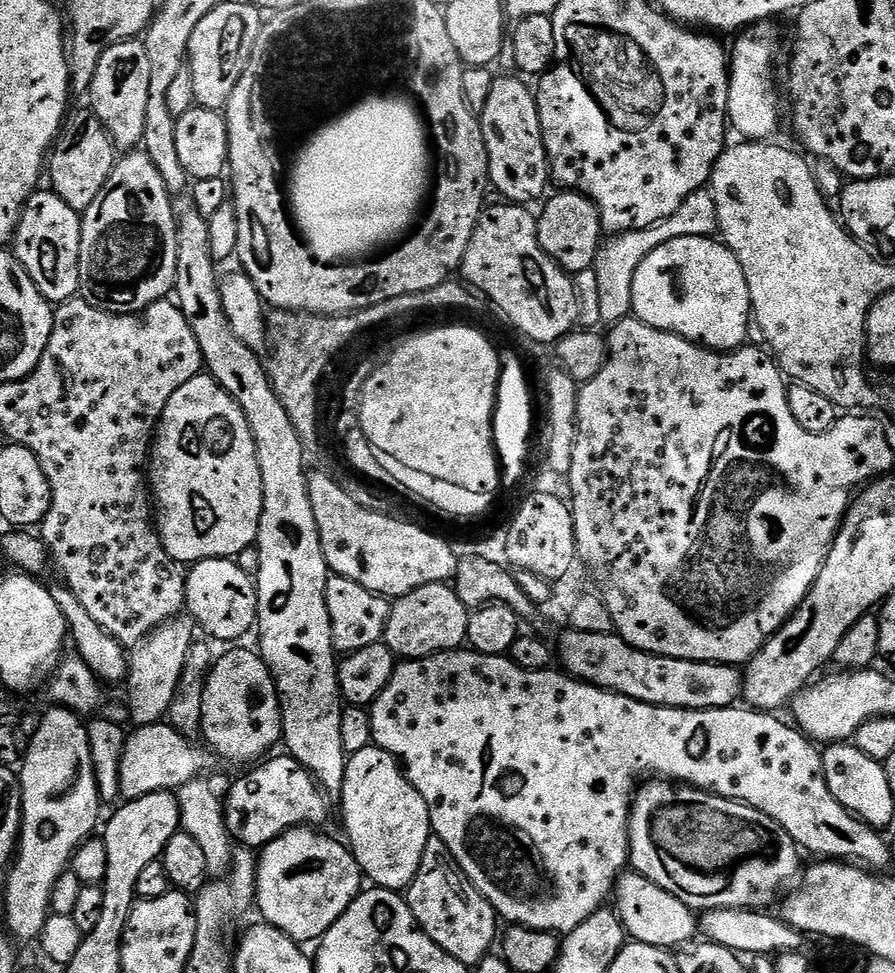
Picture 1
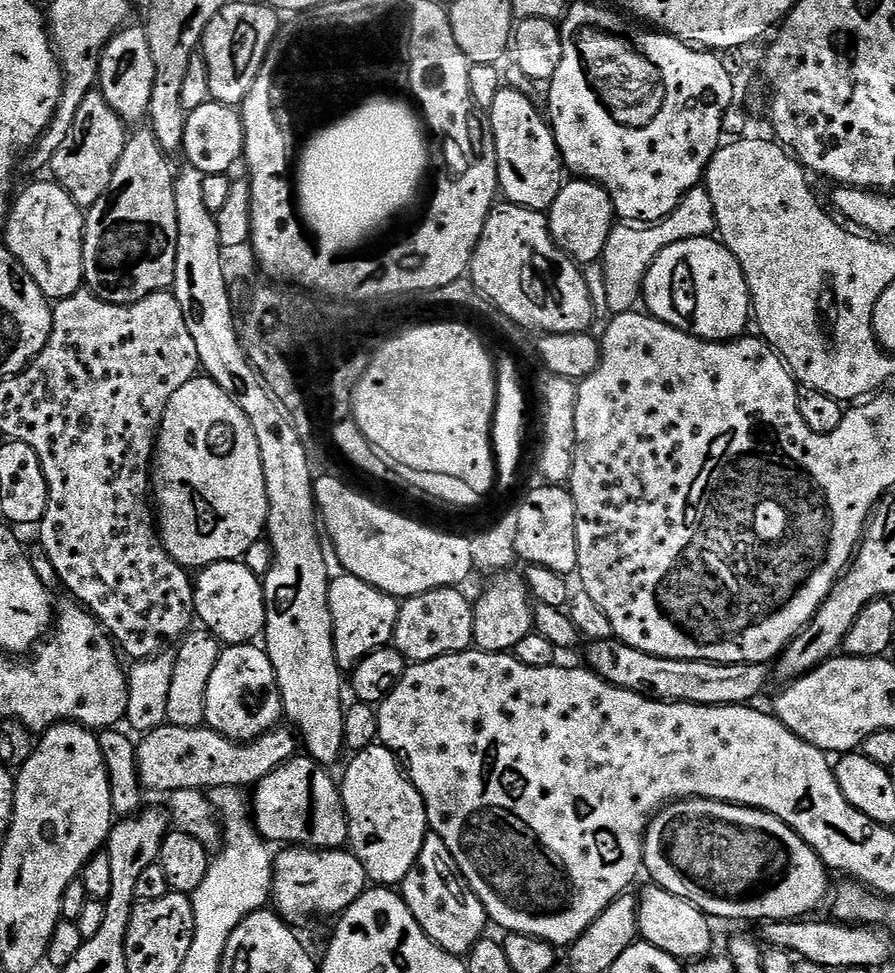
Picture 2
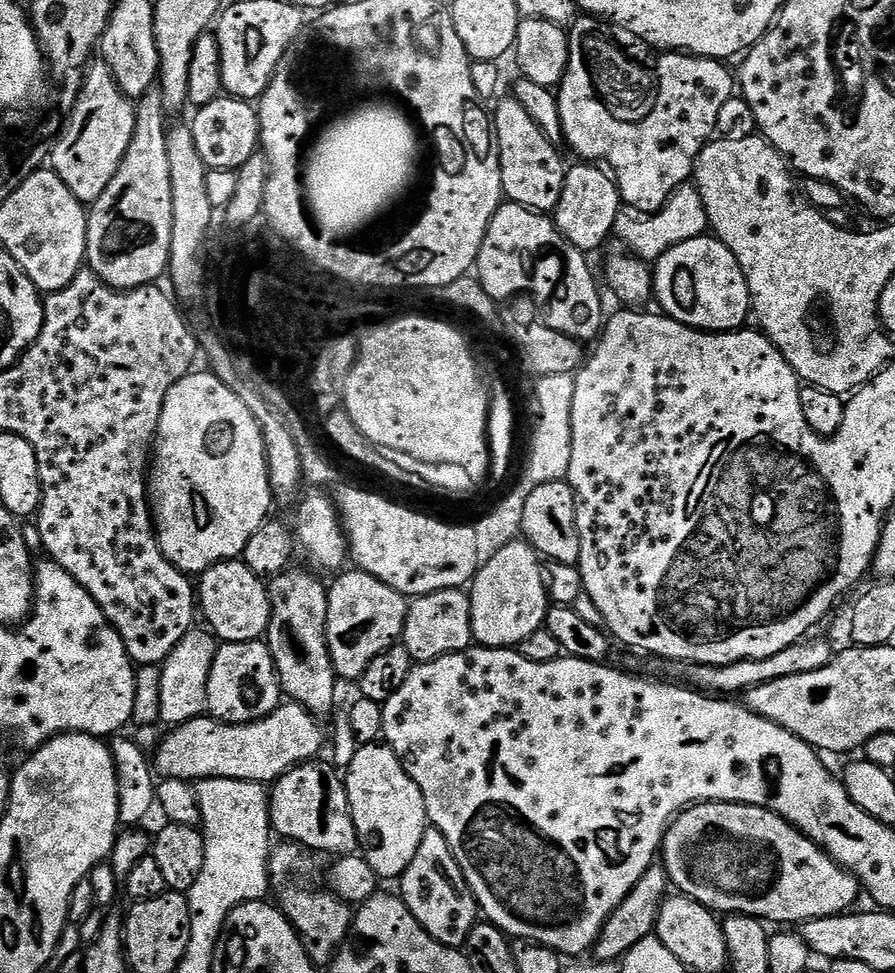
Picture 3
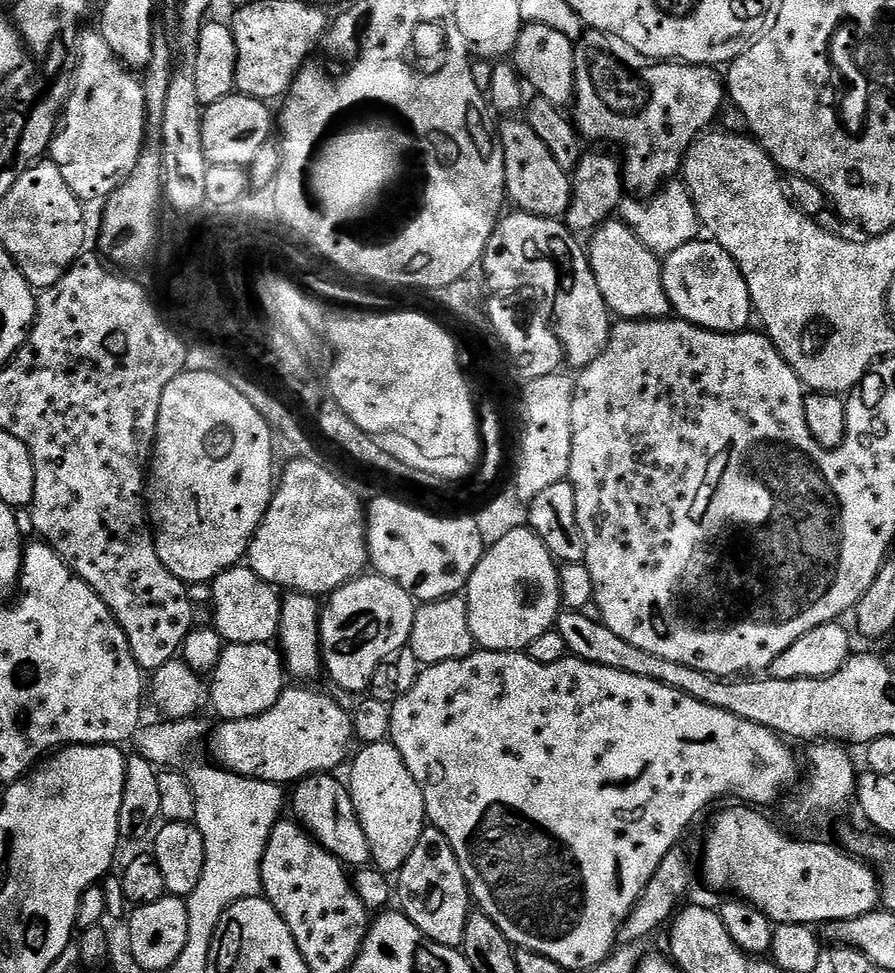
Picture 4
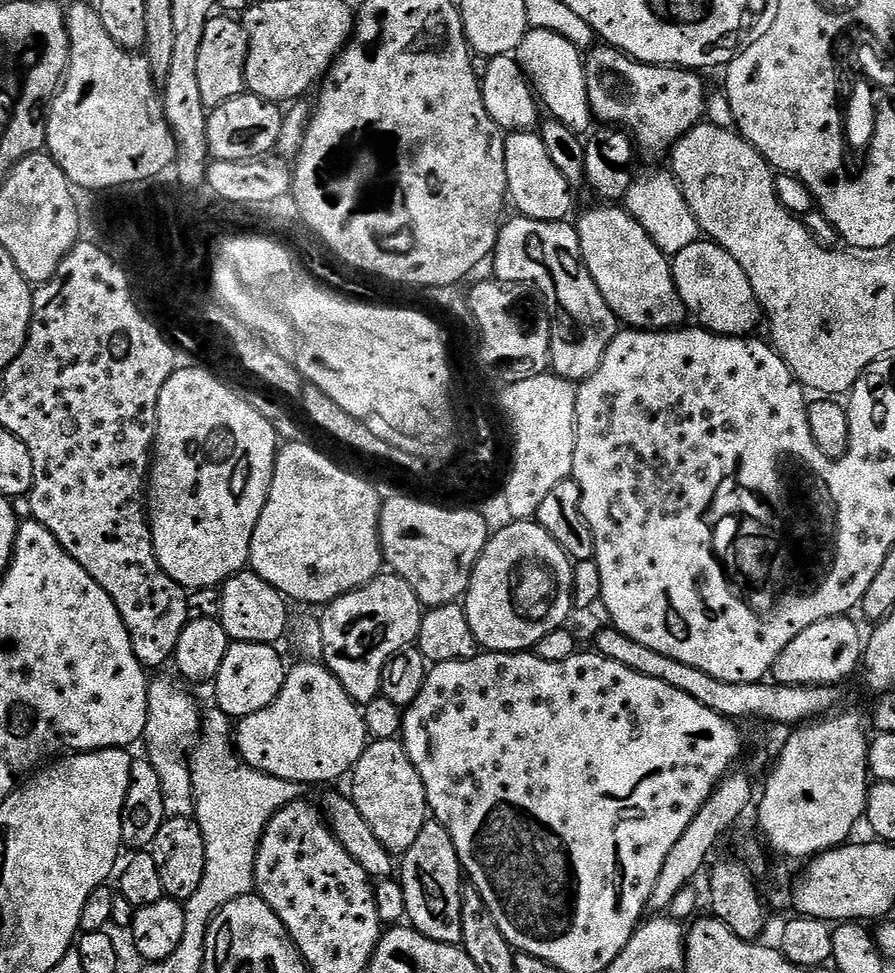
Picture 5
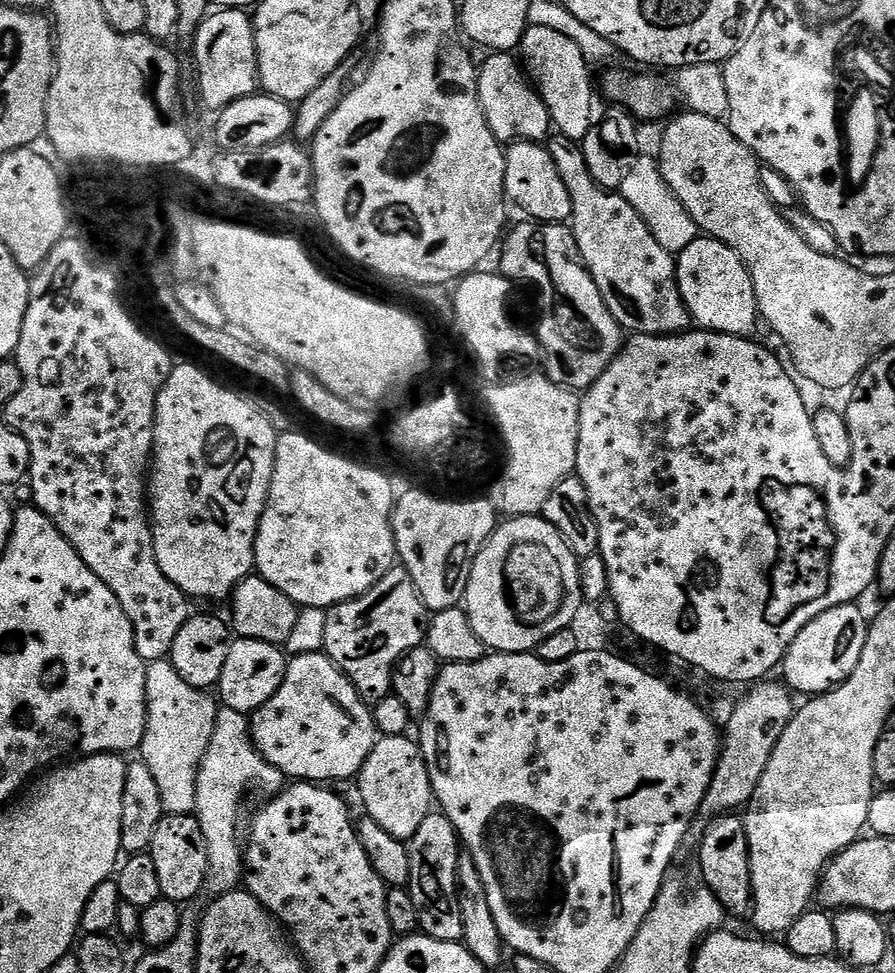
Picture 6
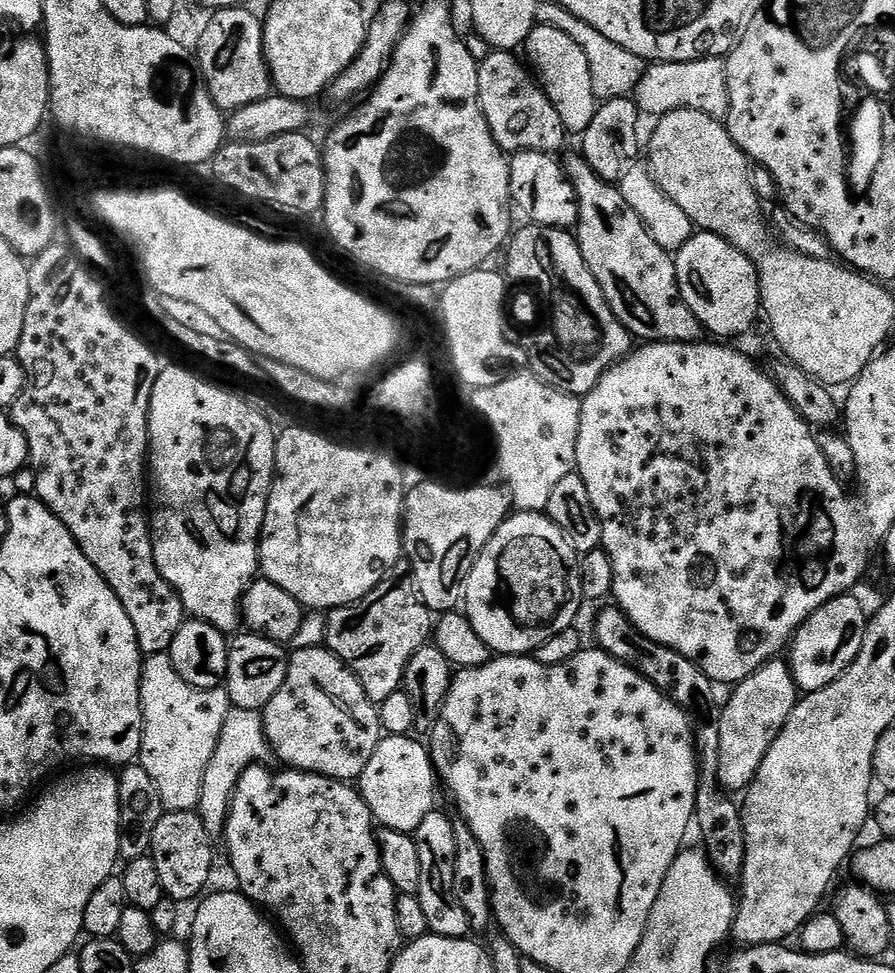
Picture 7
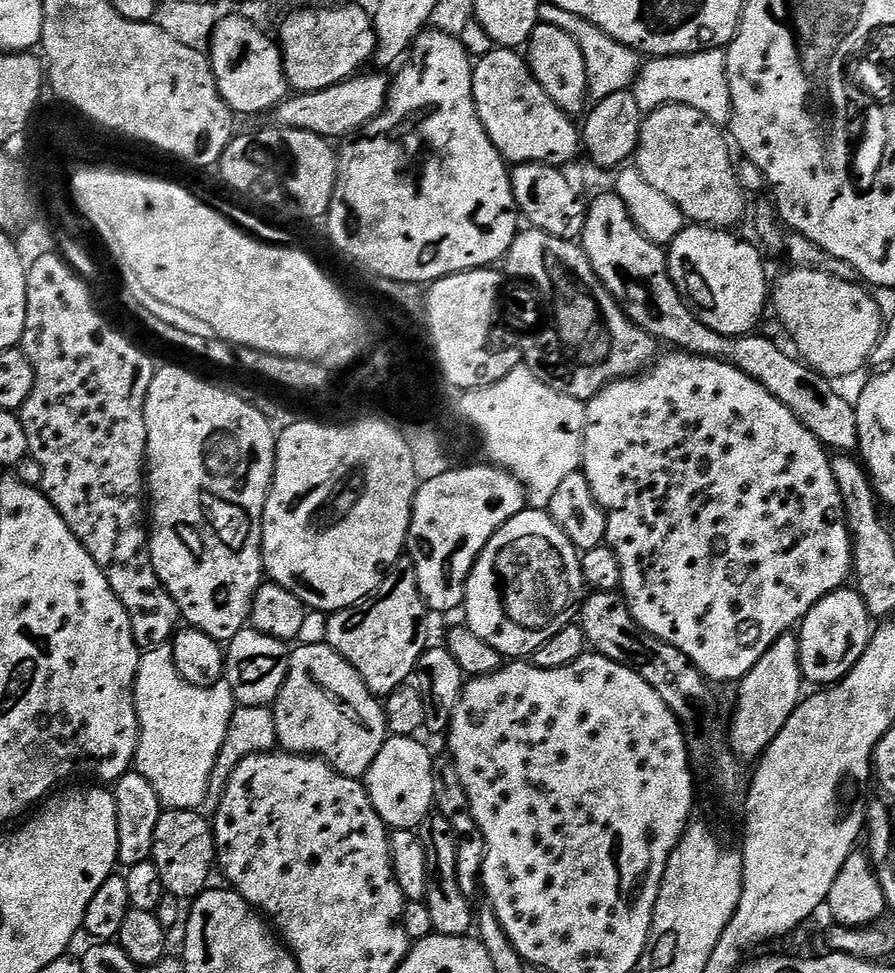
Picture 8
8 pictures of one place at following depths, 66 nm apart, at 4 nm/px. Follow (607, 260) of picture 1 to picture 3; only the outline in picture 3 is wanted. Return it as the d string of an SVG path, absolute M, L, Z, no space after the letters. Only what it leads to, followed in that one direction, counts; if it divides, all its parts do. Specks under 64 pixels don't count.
M689 182L683 184L678 190L674 190L672 197L654 213L644 214L638 218L635 211L621 210L616 219L614 236L615 239L620 239L621 242L628 247L625 249L627 249L631 255L635 256L636 259L645 262L655 262L662 258L662 254L666 254L666 250L670 250L682 242L690 242L690 238L698 238L699 236L705 235L708 231L708 215L706 214L706 206L702 202L702 194L696 189L695 183Z

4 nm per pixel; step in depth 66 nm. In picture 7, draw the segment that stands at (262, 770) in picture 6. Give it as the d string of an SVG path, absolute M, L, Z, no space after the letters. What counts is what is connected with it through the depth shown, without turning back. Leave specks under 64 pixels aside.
M235 706L229 708L225 722L222 723L222 732L221 737L218 738L217 748L214 750L213 757L210 758L209 765L206 766L198 809L206 830L213 838L223 837L224 825L228 818L228 807L232 805L232 795L236 789L238 778L242 778L242 774L253 764L268 762L268 759L271 761L273 756L272 747L266 738L263 715L245 708Z

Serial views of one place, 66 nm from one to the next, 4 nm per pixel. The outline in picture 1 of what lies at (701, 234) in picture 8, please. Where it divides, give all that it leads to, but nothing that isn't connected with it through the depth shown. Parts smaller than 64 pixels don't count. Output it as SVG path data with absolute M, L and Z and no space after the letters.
M710 236L674 238L674 242L666 242L642 258L634 274L632 316L646 322L646 326L673 332L714 352L733 352L735 348L745 347L748 324L750 328L754 320L750 286L746 286L746 274L742 274L738 258L734 258L732 251L719 239Z

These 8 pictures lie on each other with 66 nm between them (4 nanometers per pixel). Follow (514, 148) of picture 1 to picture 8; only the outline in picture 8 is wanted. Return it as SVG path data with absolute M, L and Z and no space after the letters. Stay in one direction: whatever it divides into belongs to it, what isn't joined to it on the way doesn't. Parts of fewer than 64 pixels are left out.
M517 164L510 172L512 189L521 217L531 227L563 240L575 241L584 234L588 217L586 200L576 193L577 185L572 185L560 172L563 171L551 164Z

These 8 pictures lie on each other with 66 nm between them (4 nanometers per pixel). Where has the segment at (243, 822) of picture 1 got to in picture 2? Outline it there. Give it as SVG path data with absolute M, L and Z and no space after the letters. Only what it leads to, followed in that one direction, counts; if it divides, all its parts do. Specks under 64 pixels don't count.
M297 754L259 780L251 793L250 807L261 838L280 844L276 846L343 849L348 844L348 815L341 785L328 772L311 756Z

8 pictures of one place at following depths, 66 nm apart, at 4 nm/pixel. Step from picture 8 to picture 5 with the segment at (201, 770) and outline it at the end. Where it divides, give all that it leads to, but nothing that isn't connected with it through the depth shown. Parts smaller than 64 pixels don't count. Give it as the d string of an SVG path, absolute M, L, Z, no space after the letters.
M153 679L148 685L148 718L144 744L148 746L146 752L148 759L156 769L159 781L162 785L162 803L166 806L166 817L196 815L196 803L194 802L194 786L192 784L192 772L188 761L188 751L197 739L202 712L198 710L195 702L176 685L168 680Z

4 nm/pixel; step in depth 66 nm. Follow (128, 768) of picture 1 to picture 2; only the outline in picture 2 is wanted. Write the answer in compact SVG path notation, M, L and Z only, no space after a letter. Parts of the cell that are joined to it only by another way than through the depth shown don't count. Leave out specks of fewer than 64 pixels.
M165 723L160 728L145 732L139 737L136 746L136 772L140 776L141 785L149 793L171 794L178 790L195 788L248 790L259 780L266 778L266 774L270 774L278 766L292 759L297 752L297 737L284 726L277 726L271 732L264 732L256 740L241 742L226 738L207 726L183 728Z

